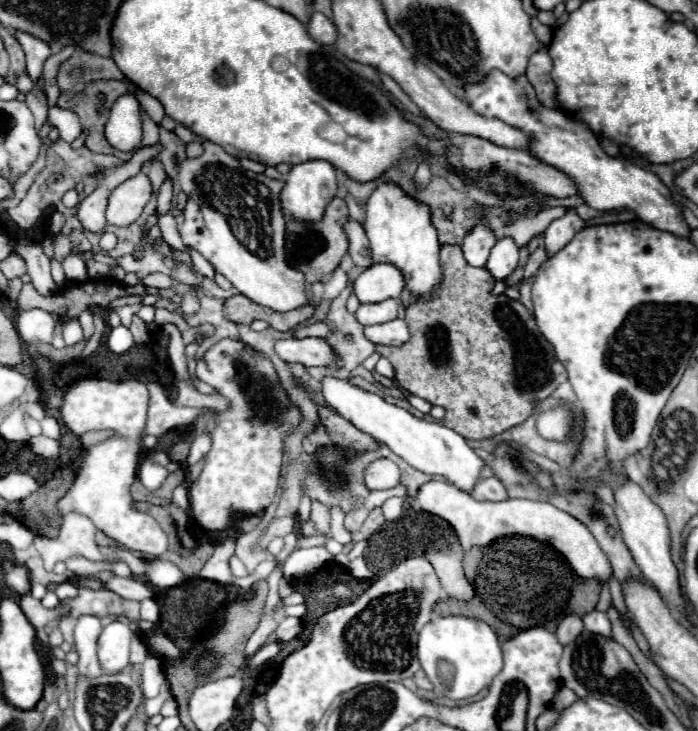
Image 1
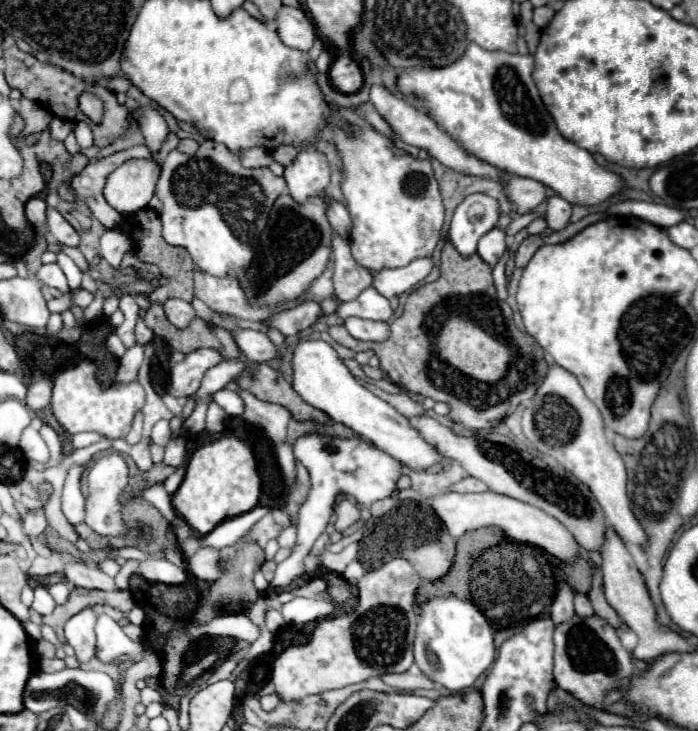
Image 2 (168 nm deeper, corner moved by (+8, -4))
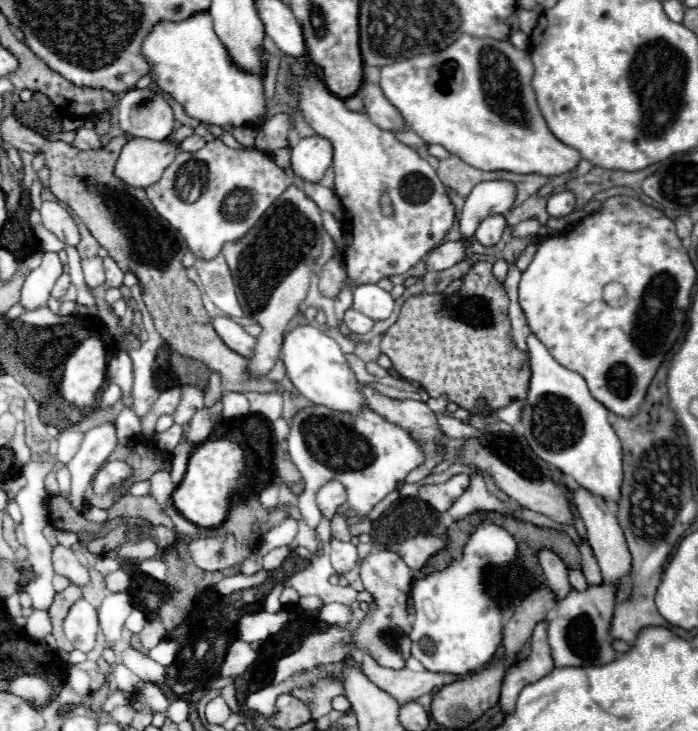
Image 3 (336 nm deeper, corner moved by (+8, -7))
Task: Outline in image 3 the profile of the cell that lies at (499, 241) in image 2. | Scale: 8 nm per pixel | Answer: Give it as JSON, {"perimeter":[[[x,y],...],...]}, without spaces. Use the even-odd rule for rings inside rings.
{"perimeter":[[[498,214],[498,216],[492,216],[492,218],[486,218],[486,220],[478,226],[474,238],[476,238],[484,248],[492,248],[492,246],[496,246],[498,240],[502,238],[504,228],[506,228],[504,216],[500,216],[500,214]]]}

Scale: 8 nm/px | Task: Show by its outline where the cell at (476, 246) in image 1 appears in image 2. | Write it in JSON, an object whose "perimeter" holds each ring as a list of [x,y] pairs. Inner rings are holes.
{"perimeter":[[[486,193],[468,195],[454,211],[450,223],[450,241],[464,255],[476,253],[476,243],[492,227],[496,227],[500,217],[498,201]]]}

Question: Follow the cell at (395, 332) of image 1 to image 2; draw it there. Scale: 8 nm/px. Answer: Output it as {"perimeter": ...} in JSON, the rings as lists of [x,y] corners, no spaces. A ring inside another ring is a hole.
{"perimeter":[[[348,317],[344,321],[344,327],[348,333],[360,341],[384,341],[388,339],[388,323],[360,319],[360,317]]]}

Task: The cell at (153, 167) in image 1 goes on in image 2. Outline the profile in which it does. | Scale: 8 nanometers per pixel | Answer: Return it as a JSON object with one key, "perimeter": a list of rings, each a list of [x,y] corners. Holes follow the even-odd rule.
{"perimeter":[[[138,105],[132,111],[132,117],[134,117],[134,121],[138,123],[138,127],[140,127],[142,135],[144,135],[146,145],[150,147],[152,153],[156,153],[162,147],[168,131],[170,131],[166,121],[164,121],[164,117],[156,109],[142,107],[142,105]]]}

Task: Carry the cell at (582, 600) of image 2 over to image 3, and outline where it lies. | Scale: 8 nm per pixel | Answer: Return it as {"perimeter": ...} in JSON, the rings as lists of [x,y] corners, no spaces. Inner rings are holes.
{"perimeter":[[[570,570],[570,572],[568,572],[568,578],[570,578],[570,584],[572,584],[572,588],[574,588],[574,590],[584,592],[584,590],[588,588],[588,584],[586,584],[586,580],[584,580],[582,570]]]}

